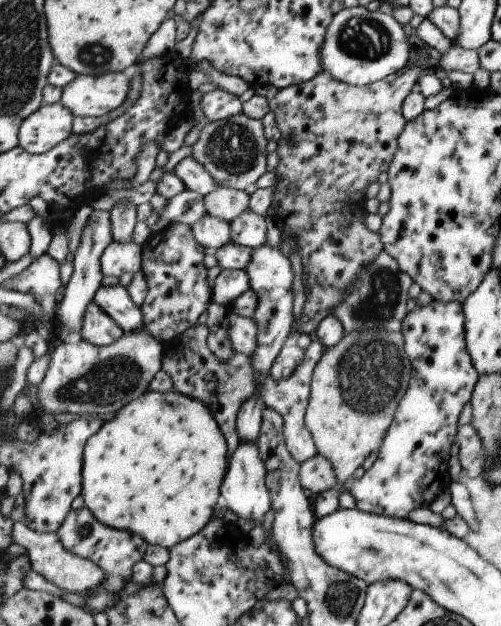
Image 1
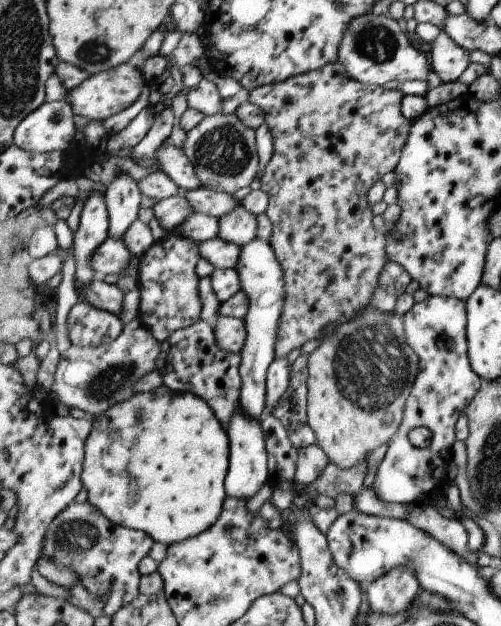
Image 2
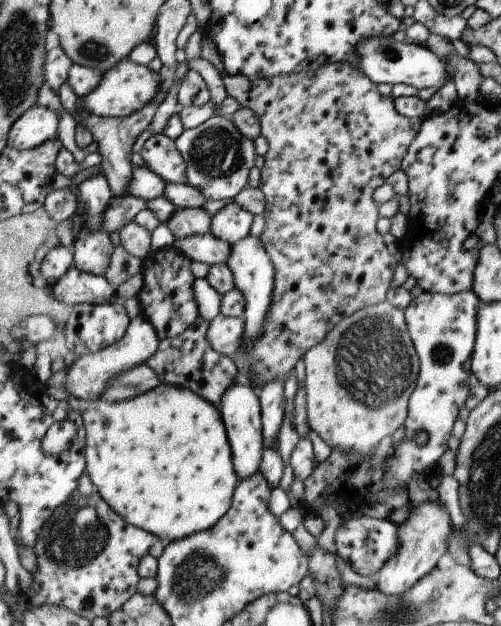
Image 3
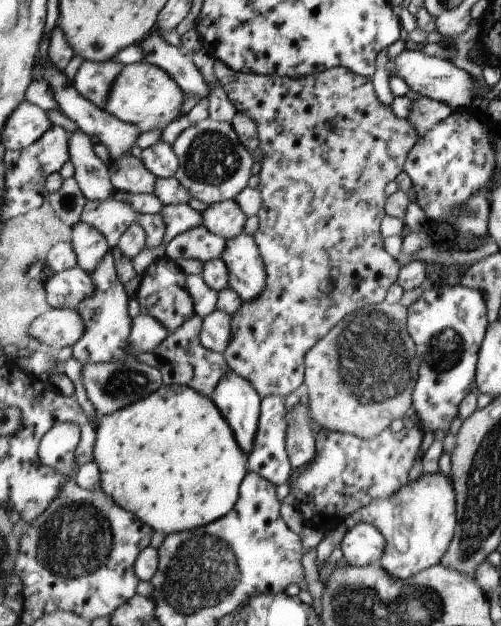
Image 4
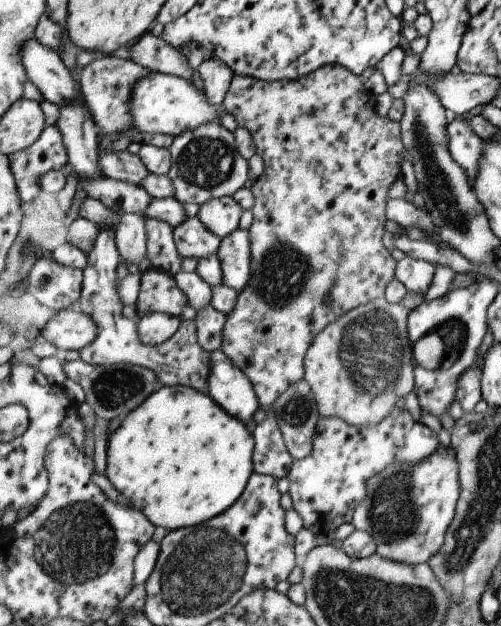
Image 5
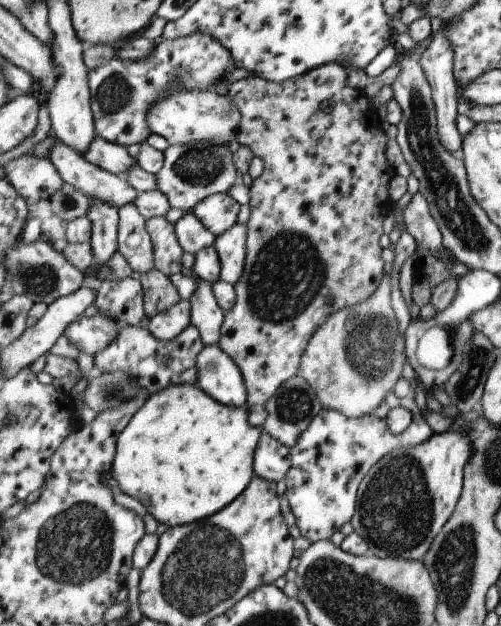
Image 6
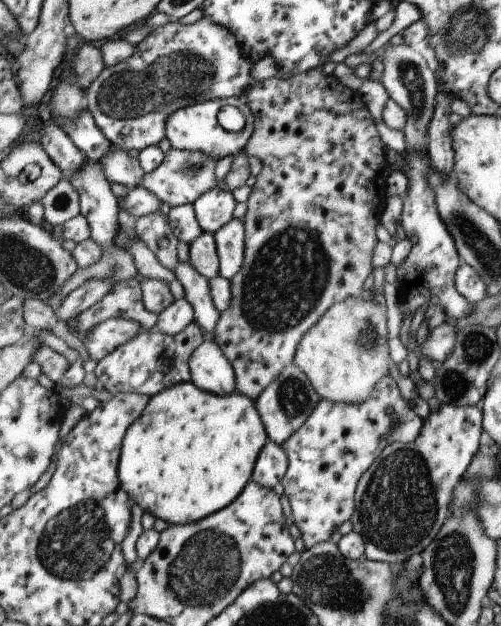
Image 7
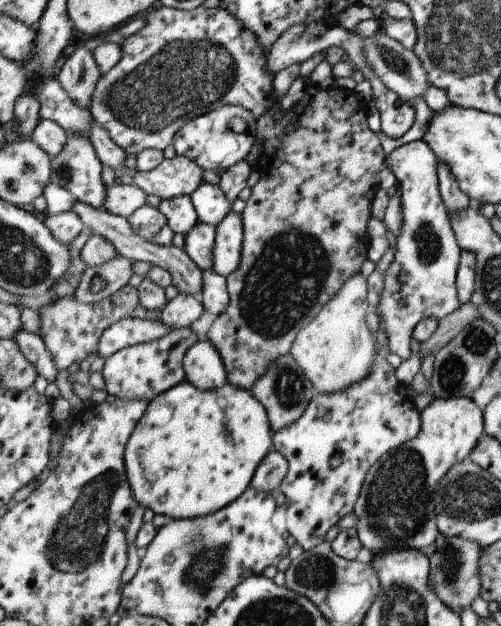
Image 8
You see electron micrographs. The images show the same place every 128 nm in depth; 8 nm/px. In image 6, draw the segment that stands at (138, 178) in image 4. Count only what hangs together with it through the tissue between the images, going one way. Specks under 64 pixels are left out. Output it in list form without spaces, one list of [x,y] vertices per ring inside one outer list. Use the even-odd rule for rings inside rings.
[[[95,136],[95,140],[91,142],[91,148],[87,150],[84,157],[91,164],[122,176],[123,172],[137,161],[126,146],[113,144],[101,136]]]

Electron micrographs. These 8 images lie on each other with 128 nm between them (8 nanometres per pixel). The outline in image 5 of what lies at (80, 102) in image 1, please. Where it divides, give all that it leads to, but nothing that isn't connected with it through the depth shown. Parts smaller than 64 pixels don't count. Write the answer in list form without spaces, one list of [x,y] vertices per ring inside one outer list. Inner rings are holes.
[[[151,71],[133,88],[133,121],[138,131],[155,134],[170,134],[173,137],[184,135],[195,128],[219,122],[221,107],[209,102],[207,94],[198,90],[191,81],[175,75]]]

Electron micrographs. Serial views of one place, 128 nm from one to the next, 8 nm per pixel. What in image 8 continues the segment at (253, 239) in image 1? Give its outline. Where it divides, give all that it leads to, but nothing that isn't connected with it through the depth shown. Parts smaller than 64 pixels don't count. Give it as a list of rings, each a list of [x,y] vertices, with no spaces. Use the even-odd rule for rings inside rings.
[[[204,182],[193,192],[192,201],[197,209],[200,222],[215,227],[231,212],[231,206],[233,206],[231,200],[221,190],[219,183]]]

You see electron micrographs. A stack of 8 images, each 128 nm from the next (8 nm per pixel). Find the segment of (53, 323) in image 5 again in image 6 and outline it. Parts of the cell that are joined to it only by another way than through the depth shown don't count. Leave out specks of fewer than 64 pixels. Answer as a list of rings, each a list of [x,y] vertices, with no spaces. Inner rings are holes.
[[[96,315],[85,318],[80,316],[67,328],[68,340],[79,349],[79,351],[96,355],[103,352],[117,340],[121,334],[123,325],[117,319]]]

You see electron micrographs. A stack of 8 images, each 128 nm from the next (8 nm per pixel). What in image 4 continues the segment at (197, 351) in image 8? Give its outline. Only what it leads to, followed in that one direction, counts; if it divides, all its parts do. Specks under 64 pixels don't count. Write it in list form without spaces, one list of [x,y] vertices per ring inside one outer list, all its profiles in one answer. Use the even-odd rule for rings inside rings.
[[[230,371],[219,380],[211,397],[232,425],[241,448],[250,455],[256,446],[262,410],[261,395],[252,381]]]

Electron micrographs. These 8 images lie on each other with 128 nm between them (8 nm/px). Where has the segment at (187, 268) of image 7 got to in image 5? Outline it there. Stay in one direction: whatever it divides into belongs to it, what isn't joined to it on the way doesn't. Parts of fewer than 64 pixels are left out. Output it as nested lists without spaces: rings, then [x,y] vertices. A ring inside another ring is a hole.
[[[209,304],[203,310],[193,311],[193,318],[197,323],[201,346],[210,353],[221,349],[228,315],[219,312],[215,306]]]

